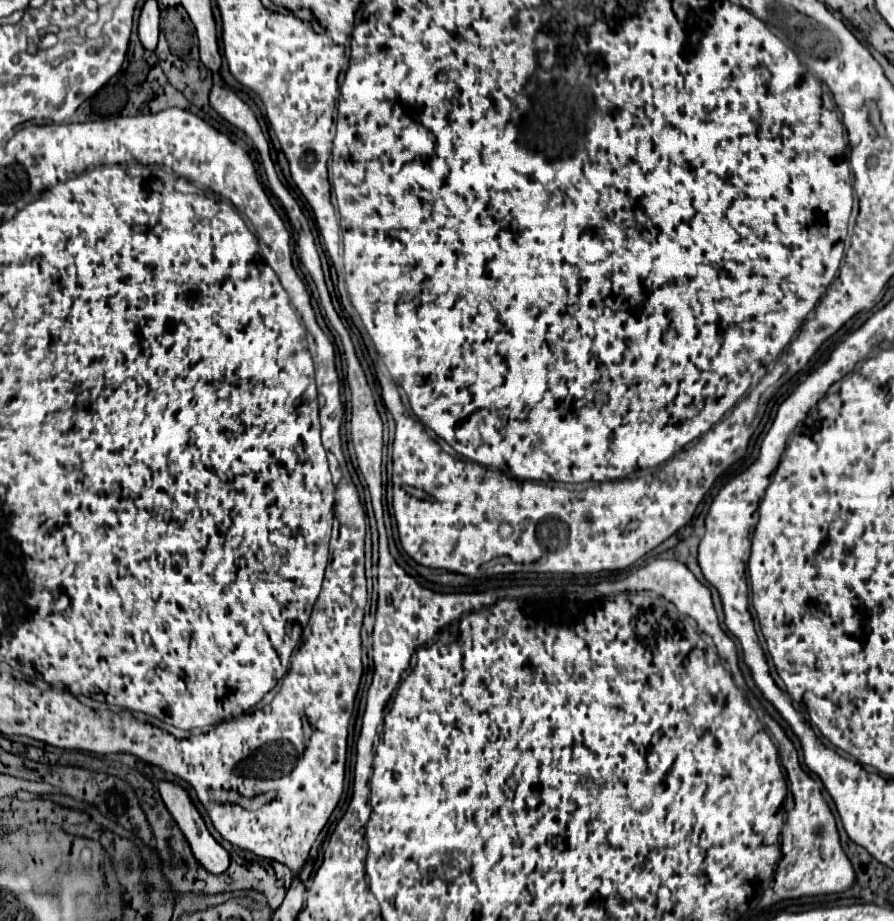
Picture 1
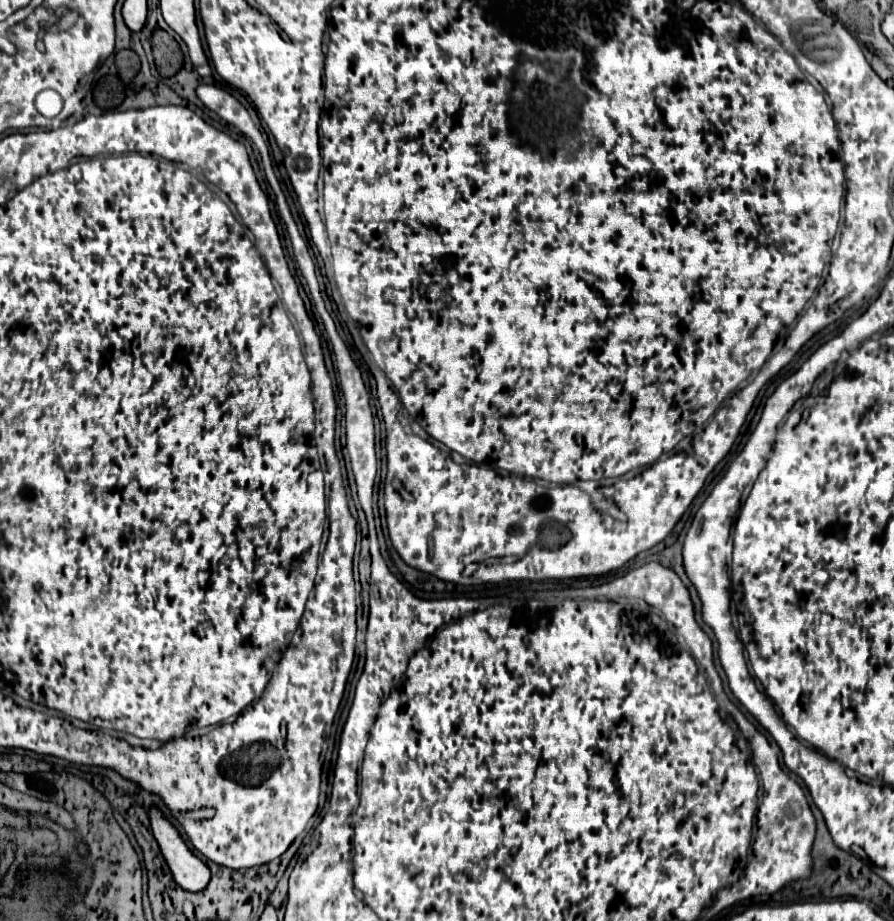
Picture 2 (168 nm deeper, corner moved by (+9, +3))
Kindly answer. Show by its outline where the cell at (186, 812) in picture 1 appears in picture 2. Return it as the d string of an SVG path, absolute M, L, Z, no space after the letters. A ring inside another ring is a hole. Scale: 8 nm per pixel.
M152 806L148 810L154 838L158 840L164 860L168 868L172 870L174 882L190 892L198 892L200 888L206 888L210 882L210 868L206 862L202 862L194 850L188 846L184 836L178 832L178 828L162 814L160 808Z

